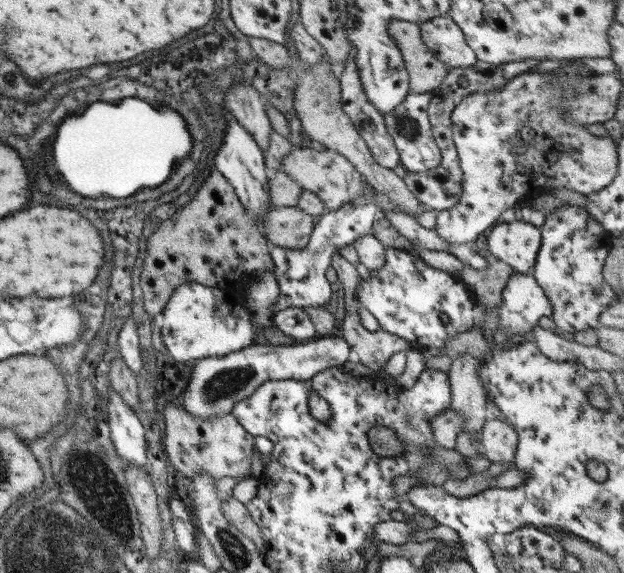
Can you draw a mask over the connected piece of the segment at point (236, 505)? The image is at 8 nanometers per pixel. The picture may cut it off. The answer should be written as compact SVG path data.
M228 497L222 503L222 515L231 524L234 524L246 537L249 537L258 547L258 551L265 555L267 553L268 545L265 537L260 532L258 525L254 523L246 504L240 502L238 499Z

